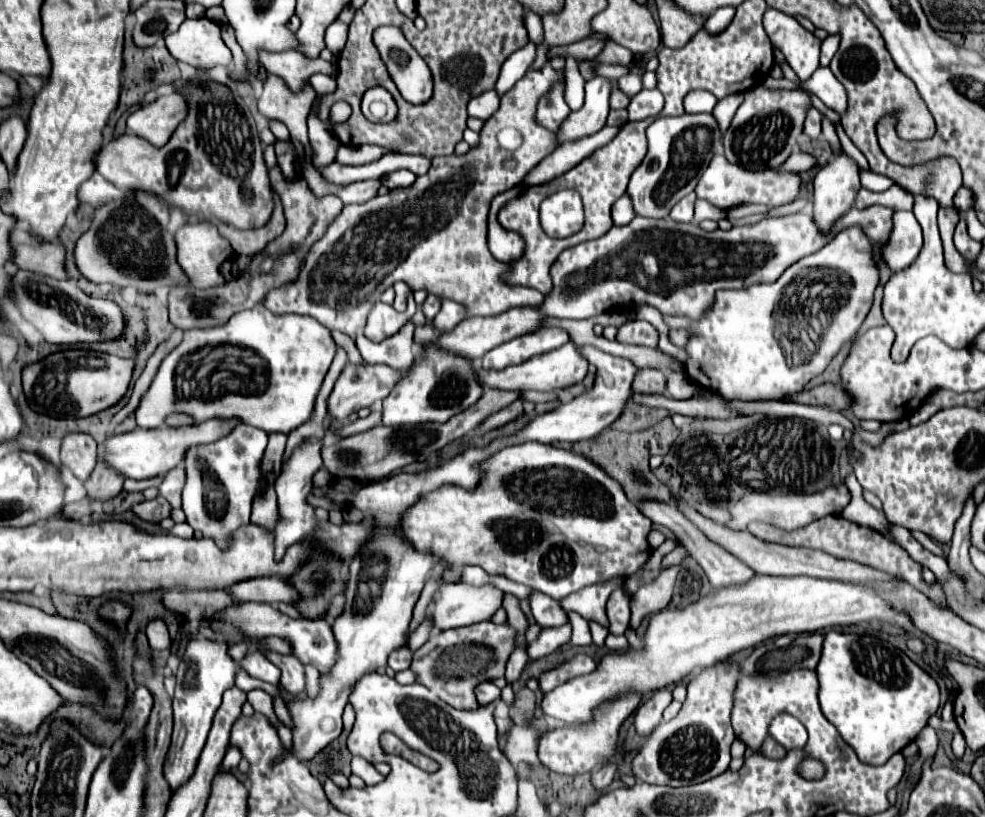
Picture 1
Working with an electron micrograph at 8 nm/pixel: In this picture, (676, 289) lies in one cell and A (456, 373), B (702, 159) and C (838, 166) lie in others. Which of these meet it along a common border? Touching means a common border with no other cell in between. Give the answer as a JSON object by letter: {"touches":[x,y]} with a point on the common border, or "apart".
{"A":{"touches":[449,352]},"B":{"touches":[652,217]},"C":{"touches":[817,226]}}

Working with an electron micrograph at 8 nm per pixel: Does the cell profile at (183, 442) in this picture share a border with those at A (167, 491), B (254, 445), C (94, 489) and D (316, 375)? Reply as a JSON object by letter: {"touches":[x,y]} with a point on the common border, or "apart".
{"A":{"touches":[172,469]},"B":{"touches":[208,443]},"C":{"touches":[112,468]},"D":{"touches":[220,417]}}

